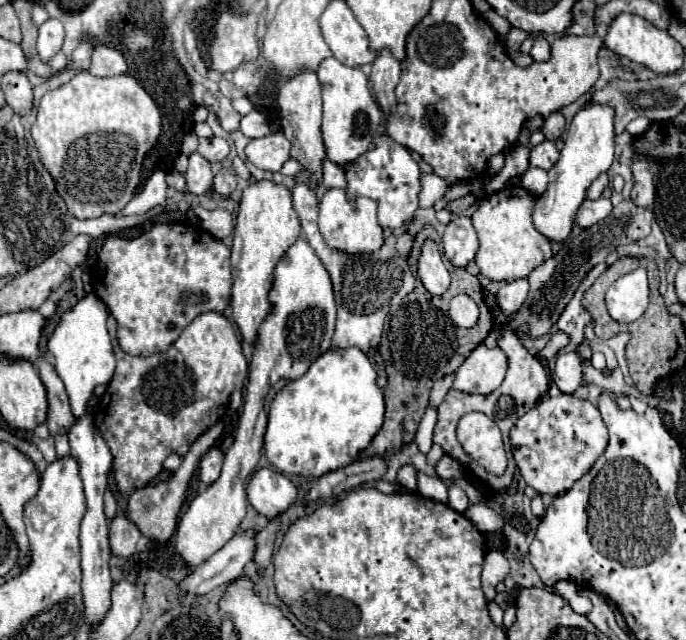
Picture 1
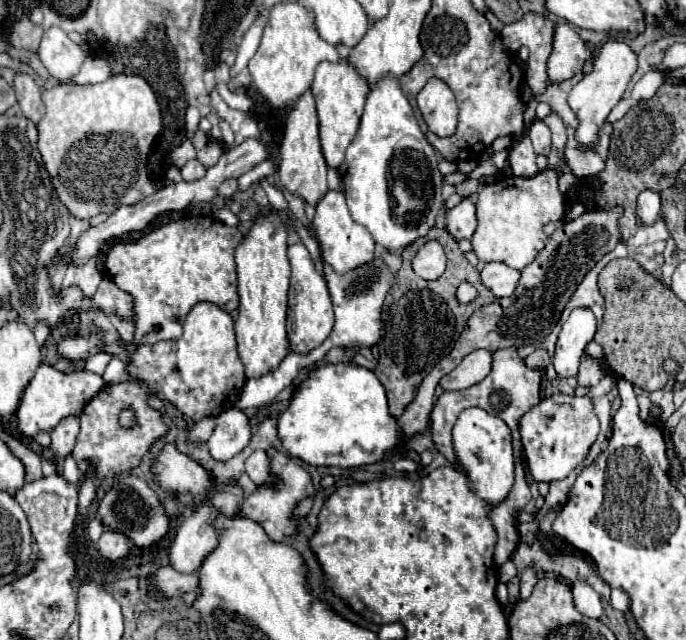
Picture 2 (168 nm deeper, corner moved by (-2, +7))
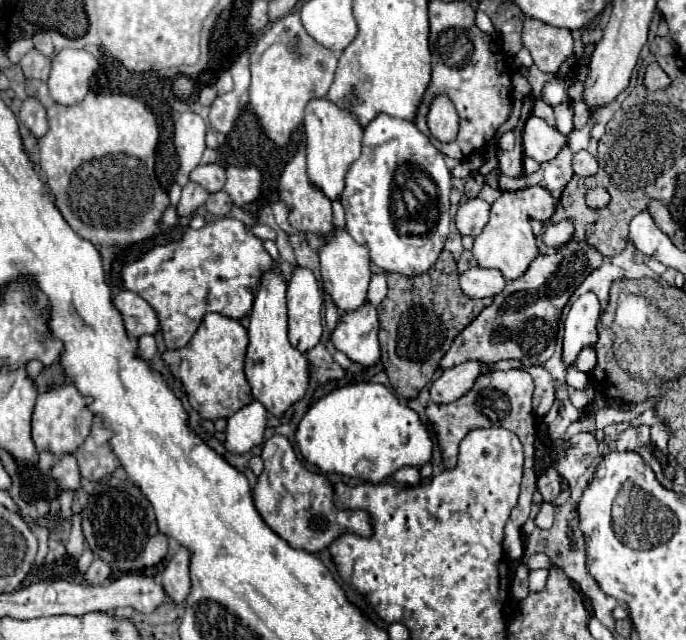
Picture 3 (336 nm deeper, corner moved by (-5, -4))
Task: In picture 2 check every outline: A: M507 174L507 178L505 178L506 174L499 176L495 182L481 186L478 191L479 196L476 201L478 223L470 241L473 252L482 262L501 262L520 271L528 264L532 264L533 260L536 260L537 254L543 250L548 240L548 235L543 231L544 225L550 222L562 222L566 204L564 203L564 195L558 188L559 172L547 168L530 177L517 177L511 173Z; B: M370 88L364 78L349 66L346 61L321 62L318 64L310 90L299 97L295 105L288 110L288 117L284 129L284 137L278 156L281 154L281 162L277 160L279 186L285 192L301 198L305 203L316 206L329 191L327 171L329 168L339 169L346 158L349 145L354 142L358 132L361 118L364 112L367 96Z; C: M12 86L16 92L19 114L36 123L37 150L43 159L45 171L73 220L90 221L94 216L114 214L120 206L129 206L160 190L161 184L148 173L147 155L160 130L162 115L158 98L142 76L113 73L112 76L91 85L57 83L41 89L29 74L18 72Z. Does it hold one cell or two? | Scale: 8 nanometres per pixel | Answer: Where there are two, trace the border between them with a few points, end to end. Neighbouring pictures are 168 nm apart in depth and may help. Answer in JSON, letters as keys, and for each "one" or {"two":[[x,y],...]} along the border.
{"A":"one","B":{"two":[[310,88],[314,99],[320,149],[328,168]]},"C":{"two":[[43,90],[41,92],[41,100],[44,112],[36,123]]}}

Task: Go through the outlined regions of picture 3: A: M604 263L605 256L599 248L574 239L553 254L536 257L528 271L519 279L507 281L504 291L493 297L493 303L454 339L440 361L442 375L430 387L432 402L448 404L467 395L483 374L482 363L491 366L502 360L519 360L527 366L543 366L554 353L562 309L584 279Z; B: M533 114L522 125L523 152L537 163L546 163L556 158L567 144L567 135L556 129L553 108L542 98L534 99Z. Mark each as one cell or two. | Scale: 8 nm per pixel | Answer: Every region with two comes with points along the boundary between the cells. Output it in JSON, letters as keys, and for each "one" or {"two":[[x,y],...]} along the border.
{"A":{"two":[[482,362],[472,359],[443,371]]},"B":{"two":[[533,114],[543,118],[555,128]]}}

